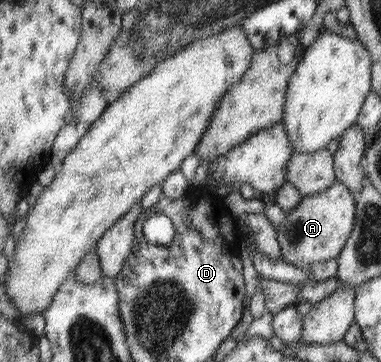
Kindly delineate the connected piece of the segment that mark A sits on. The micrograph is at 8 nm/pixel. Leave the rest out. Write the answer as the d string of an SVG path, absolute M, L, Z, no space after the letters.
M340 180L331 188L314 196L303 197L298 207L288 212L286 225L276 226L279 244L283 250L281 259L306 269L316 261L336 259L354 231L357 217L357 198Z

